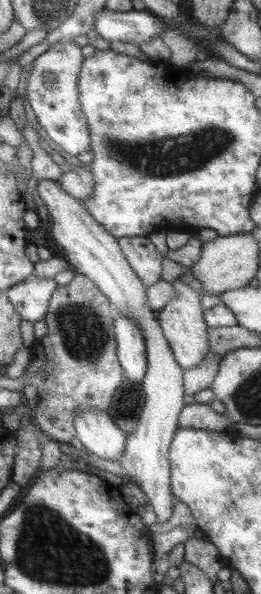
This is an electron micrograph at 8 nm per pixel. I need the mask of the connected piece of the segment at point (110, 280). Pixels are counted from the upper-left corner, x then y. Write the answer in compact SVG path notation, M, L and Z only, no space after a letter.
M39 179L35 185L37 196L43 200L49 218L51 218L51 238L61 246L65 260L71 268L88 278L107 297L114 312L122 312L132 318L141 331L145 343L146 372L143 376L143 408L135 432L126 437L125 451L117 462L129 475L127 481L133 482L145 494L149 505L153 507L157 520L148 528L159 528L172 515L174 497L170 488L170 466L168 448L175 431L180 411L185 406L183 390L183 370L177 365L164 337L156 311L149 308L146 287L133 272L130 264L121 252L118 240L109 234L86 212L82 204L67 194L57 181Z

